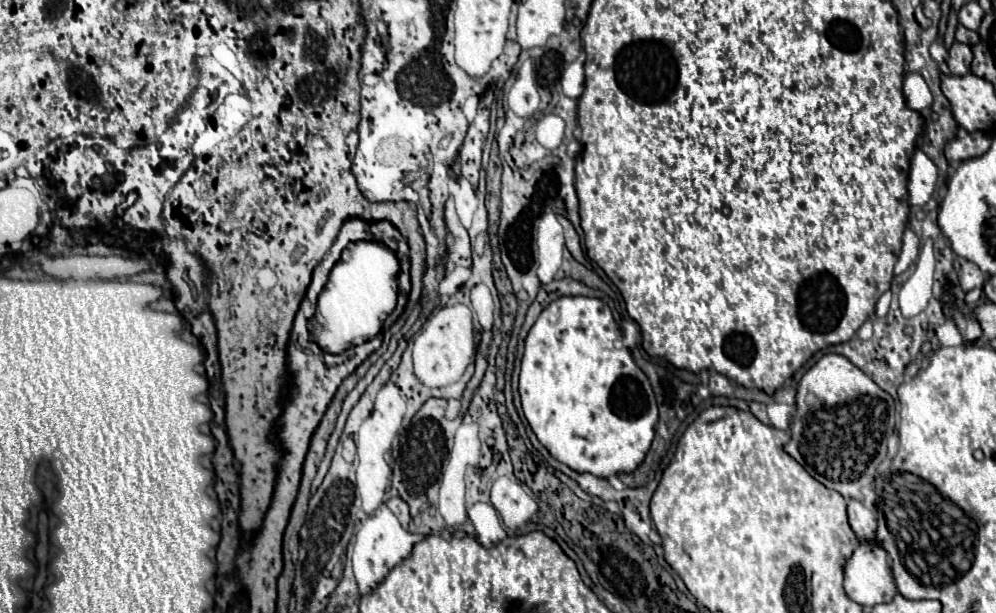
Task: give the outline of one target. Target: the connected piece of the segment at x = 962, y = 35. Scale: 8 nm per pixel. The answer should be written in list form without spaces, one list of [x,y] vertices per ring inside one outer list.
[[[959,26],[957,28],[957,42],[961,42],[961,44],[967,44],[967,46],[975,46],[977,42],[979,42],[979,34],[977,32],[973,32],[973,30],[967,30],[967,28],[963,28],[963,26]]]

